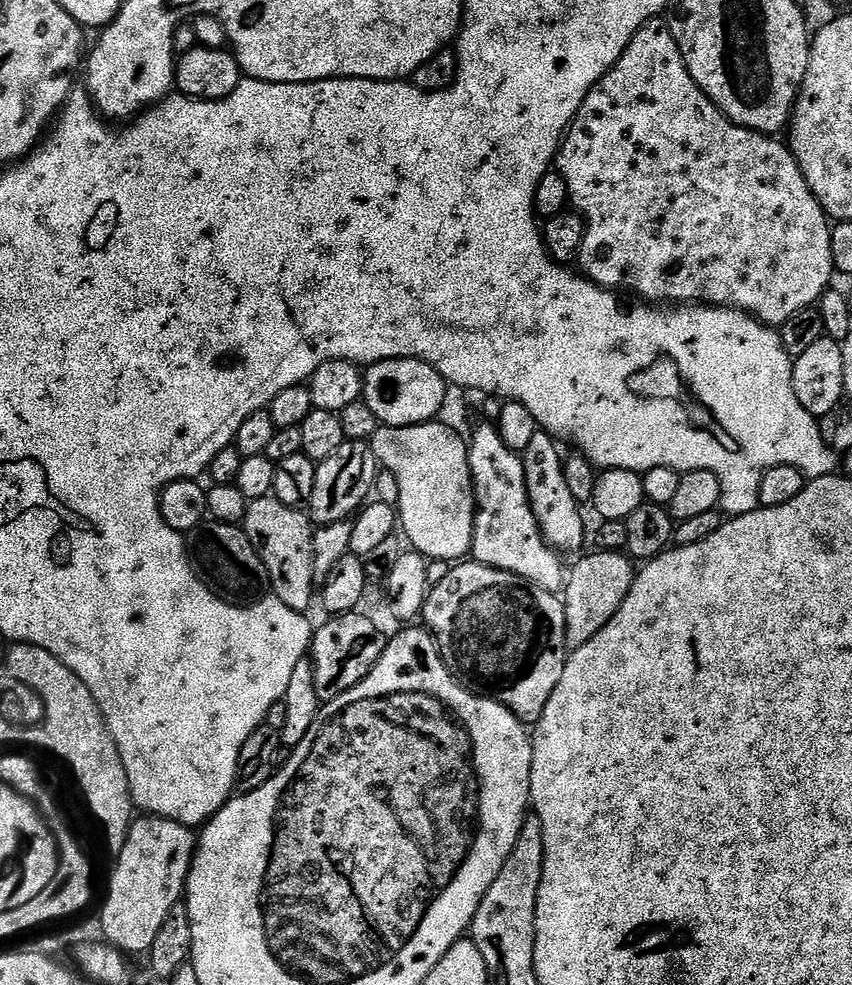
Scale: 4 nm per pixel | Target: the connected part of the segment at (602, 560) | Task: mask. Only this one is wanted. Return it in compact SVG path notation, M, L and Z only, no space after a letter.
M598 550L582 559L569 571L562 594L566 614L566 640L569 649L581 648L600 633L622 606L633 588L635 563L618 550Z

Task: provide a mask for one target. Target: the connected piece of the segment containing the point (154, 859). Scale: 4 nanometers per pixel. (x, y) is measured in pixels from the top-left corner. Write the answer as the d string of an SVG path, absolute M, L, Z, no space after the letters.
M145 815L140 819L133 823L132 829L129 830L126 838L126 846L122 846L122 850L115 857L116 869L112 872L112 881L108 884L108 897L105 898L104 909L100 912L100 928L104 931L103 939L111 944L113 948L118 948L125 954L133 954L132 952L147 953L148 947L154 942L154 937L158 935L158 930L162 927L162 922L166 922L170 910L174 910L174 906L181 903L182 897L185 895L188 871L192 868L192 853L196 851L197 837L194 835L193 829L185 828L184 825L173 820L163 820L160 816Z

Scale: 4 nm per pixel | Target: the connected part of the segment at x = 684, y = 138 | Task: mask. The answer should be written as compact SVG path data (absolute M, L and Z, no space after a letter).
M653 22L638 30L622 58L618 58L616 65L592 87L586 102L582 102L578 114L564 133L564 142L554 161L555 171L566 178L571 207L584 217L587 225L578 257L578 264L584 267L581 268L583 275L602 288L623 290L644 302L736 308L769 326L785 324L794 318L796 312L813 307L833 283L830 250L833 225L828 213L810 190L798 162L792 157L791 147L776 140L779 139L741 128L721 112L720 107L696 85L694 78L690 78L690 70L686 70L678 42L674 42L674 34L668 29L667 23Z

